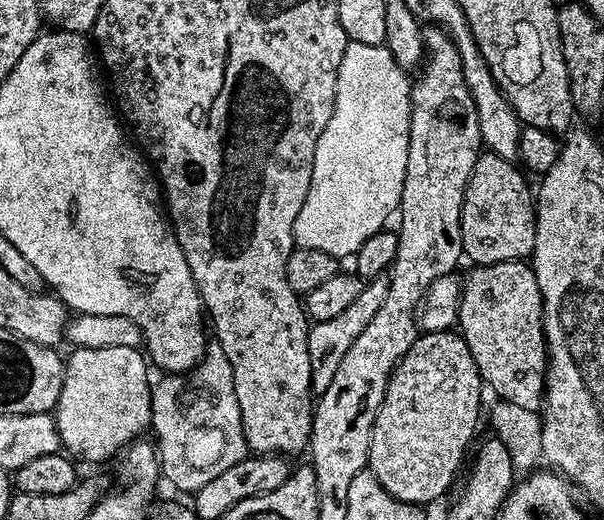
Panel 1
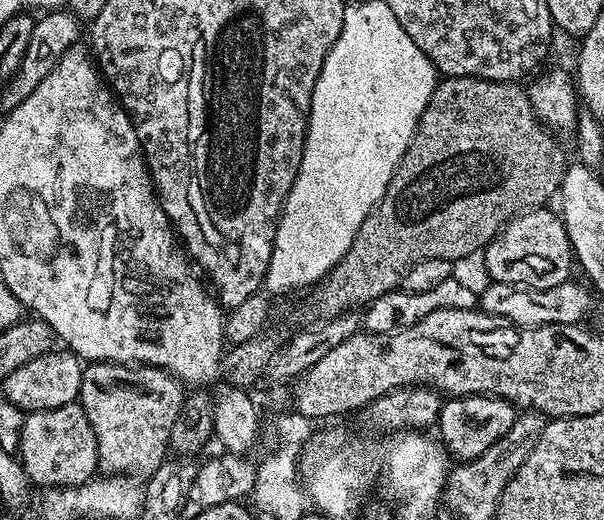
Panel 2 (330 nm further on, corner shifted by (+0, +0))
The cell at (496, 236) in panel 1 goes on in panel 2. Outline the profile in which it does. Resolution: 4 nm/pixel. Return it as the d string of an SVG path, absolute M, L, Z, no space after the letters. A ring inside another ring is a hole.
M541 206L539 208L530 208L527 212L522 212L518 216L513 216L507 224L501 228L500 233L491 240L488 245L482 250L482 257L484 256L484 268L488 271L488 280L498 284L521 284L524 288L537 288L538 290L546 290L550 286L558 286L562 282L566 282L573 275L574 272L574 257L572 255L572 243L570 238L566 234L566 226L564 225L563 219L555 211L551 212L551 207Z

